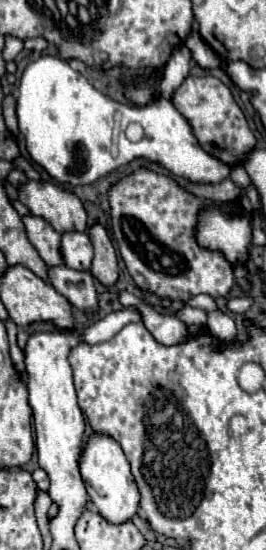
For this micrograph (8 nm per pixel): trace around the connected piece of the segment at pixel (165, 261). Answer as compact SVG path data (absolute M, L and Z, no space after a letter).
M138 168L110 186L108 202L118 250L140 290L182 302L198 294L220 298L230 292L232 266L220 252L202 250L194 240L196 216L210 200L194 198L168 176Z

